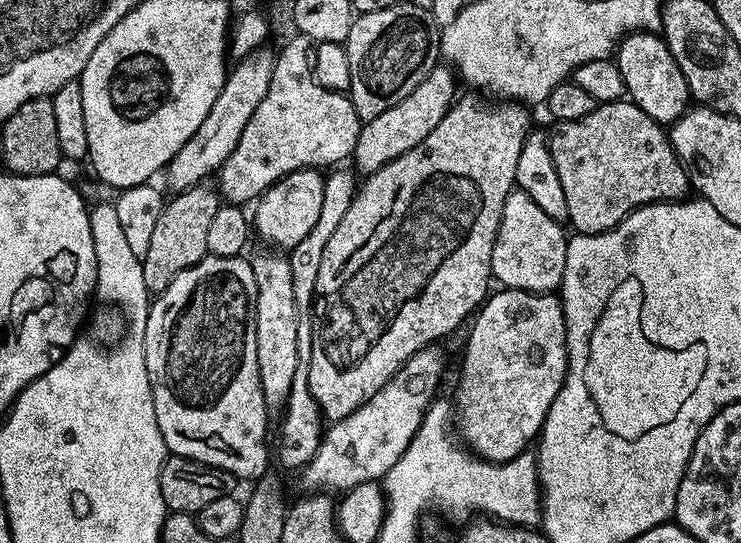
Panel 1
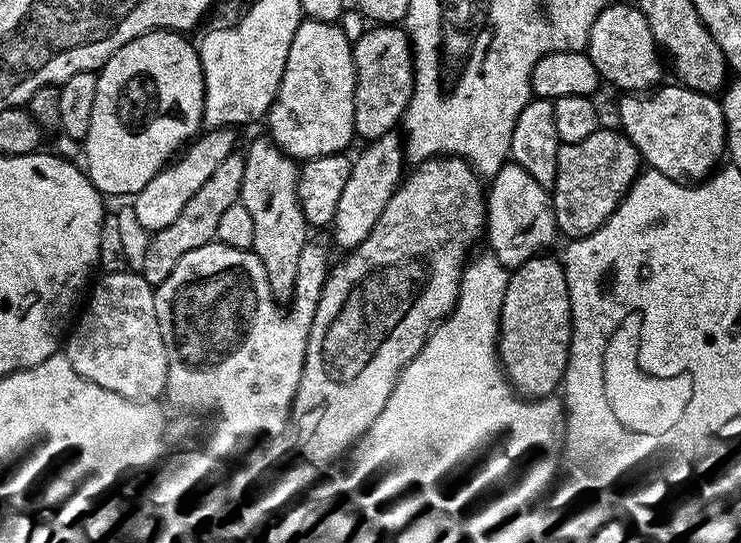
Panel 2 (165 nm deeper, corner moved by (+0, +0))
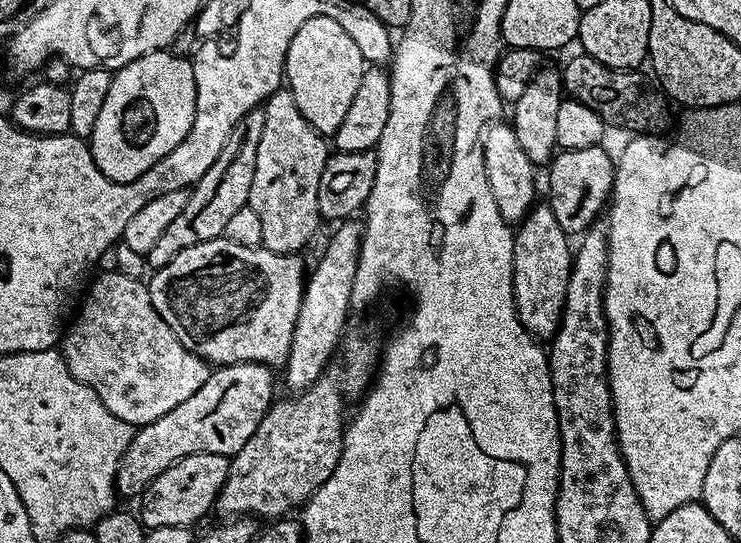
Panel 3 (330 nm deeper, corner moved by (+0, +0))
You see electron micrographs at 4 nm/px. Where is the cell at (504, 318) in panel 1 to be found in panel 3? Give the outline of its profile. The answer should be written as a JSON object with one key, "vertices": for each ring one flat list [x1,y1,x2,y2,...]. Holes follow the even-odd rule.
{"vertices":[[544,210,537,218,536,228,524,227,517,227,512,237,512,289,516,316,533,338,551,338,556,335,564,313,574,248,571,243,568,245,569,233,564,232,562,226,558,226,550,210]]}

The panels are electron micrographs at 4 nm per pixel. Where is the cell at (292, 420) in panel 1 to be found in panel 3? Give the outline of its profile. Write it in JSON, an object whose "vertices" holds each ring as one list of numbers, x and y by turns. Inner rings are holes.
{"vertices":[[223,238,211,240,210,242,202,242,198,246,190,246,186,250,182,250,182,254,178,254,178,258,174,258,166,266,157,268,151,273,152,280,149,279,147,281,150,302,154,306,154,310,158,310,162,322,166,322,166,326,170,326,170,330,174,330,178,342,182,342,182,346,186,346,186,350,190,350,195,356,200,357,201,360,207,362,209,365,267,364,273,370,280,370,288,363,290,342,294,338,294,326,298,322,298,310,302,306,302,298,304,297,306,267,304,268,304,264,300,259,299,255,283,256,263,246,259,248,234,246,234,242]]}

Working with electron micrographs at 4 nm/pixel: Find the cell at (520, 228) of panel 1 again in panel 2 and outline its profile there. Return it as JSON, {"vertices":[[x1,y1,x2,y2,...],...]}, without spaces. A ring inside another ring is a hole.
{"vertices":[[505,162,500,167,498,174,491,177,490,183,487,185,486,203,488,205,486,244,488,240,489,246,492,247,489,248,491,255,496,256,504,268,509,270,520,268,530,258,547,253,551,249,548,247,555,242,556,236,558,237,558,229,549,189,534,182,534,178,530,178,530,174,526,174,526,170,522,170,522,166,518,166,514,162]]}

